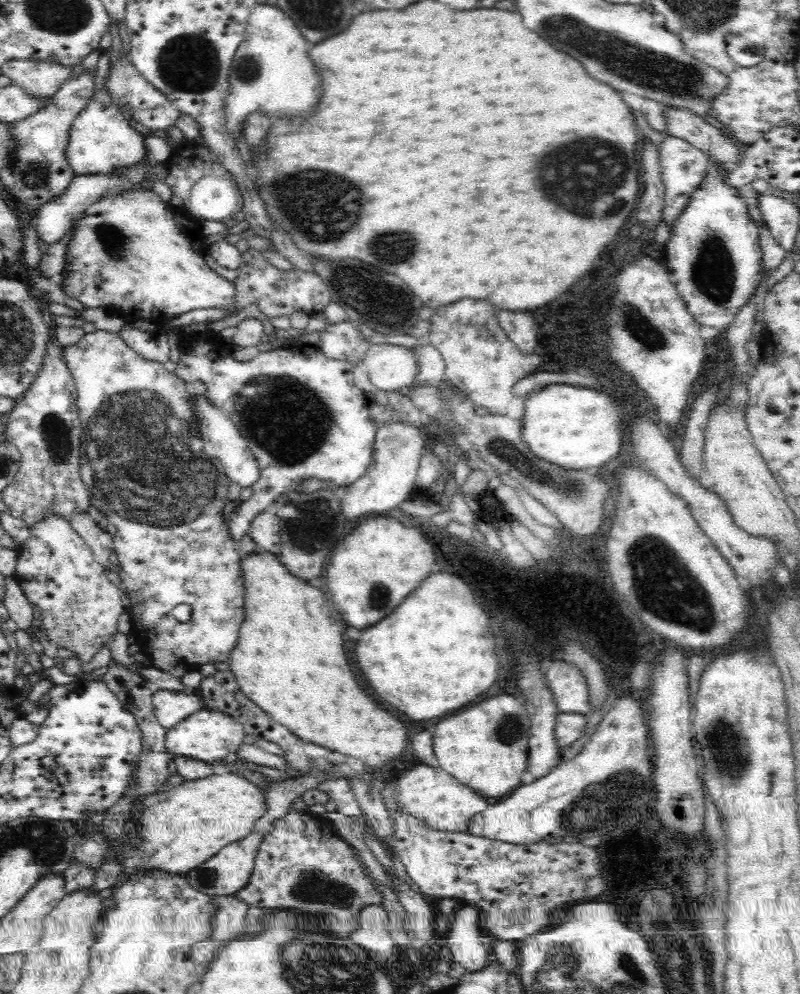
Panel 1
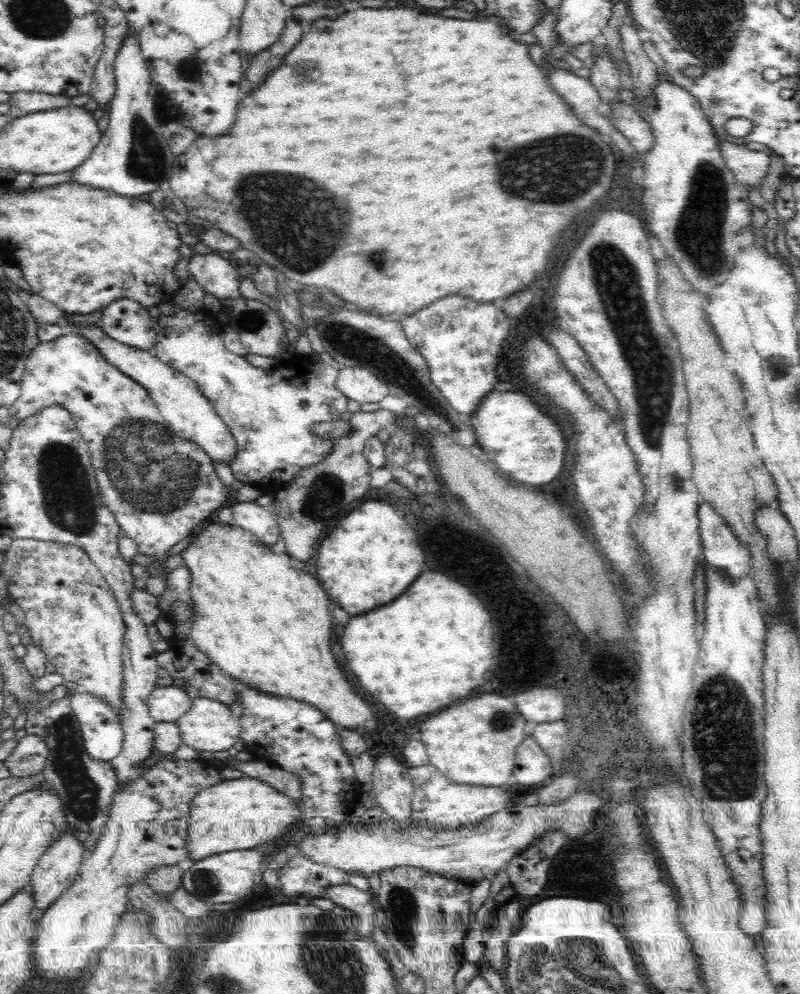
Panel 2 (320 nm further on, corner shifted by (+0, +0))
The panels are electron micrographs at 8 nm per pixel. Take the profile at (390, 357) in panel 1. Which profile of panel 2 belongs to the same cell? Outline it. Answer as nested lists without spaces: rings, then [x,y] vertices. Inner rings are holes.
[[[346,366],[340,369],[336,388],[346,398],[360,405],[380,403],[389,394],[388,387],[382,384],[372,372],[357,366]]]

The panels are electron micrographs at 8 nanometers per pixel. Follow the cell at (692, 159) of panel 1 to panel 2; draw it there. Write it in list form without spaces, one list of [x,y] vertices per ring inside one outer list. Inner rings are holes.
[[[622,102],[614,104],[609,108],[609,121],[639,154],[647,153],[652,148],[652,126],[632,106]]]

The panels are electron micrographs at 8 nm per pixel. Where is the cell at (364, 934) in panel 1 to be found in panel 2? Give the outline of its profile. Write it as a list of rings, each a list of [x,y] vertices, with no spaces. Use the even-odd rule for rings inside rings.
[[[345,883],[324,889],[322,898],[330,898],[334,904],[346,910],[352,910],[360,918],[372,918],[374,904],[368,893]]]

